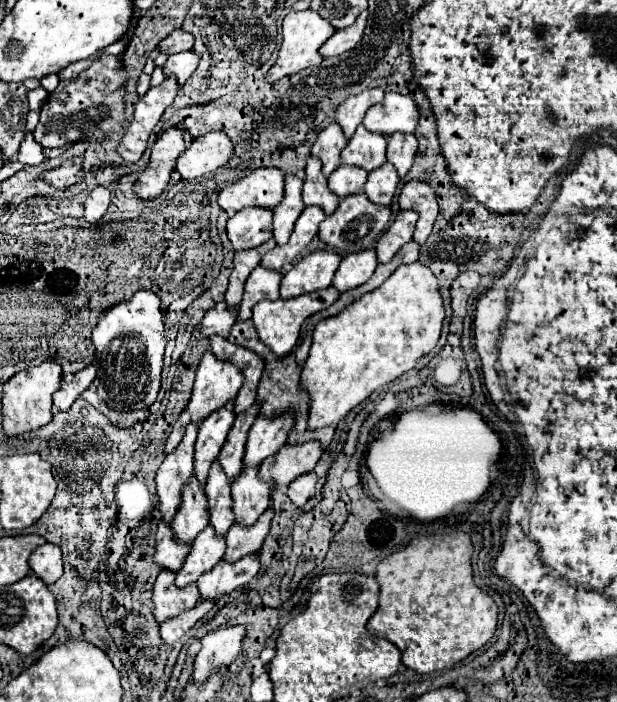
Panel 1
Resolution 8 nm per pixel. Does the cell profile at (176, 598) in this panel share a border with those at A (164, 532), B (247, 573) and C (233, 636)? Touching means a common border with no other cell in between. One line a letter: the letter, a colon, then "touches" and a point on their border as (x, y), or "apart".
A: touches (169, 570)
B: touches (198, 590)
C: apart

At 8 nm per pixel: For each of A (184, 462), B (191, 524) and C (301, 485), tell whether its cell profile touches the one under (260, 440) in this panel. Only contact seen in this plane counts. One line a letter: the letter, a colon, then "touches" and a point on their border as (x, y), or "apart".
A: apart
B: apart
C: apart

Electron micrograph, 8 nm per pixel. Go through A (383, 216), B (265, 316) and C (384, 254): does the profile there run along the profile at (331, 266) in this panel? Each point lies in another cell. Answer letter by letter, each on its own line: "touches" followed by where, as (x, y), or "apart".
A: touches (336, 250)
B: touches (304, 293)
C: apart

